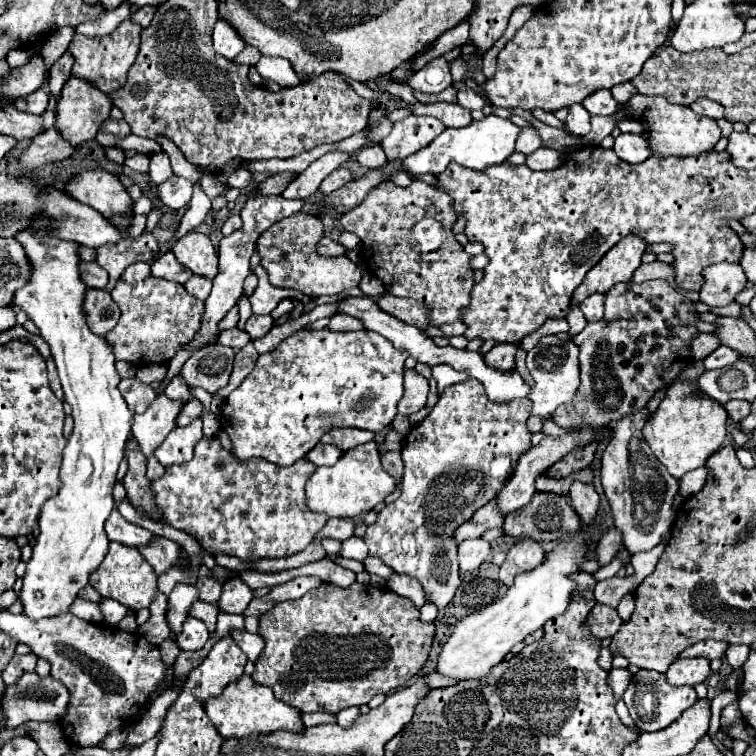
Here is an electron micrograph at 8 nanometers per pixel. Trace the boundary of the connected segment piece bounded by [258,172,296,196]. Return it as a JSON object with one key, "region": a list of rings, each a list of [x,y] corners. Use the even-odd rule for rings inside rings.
{"region":[[[280,172],[280,174],[274,174],[272,178],[268,178],[266,182],[262,182],[258,188],[260,192],[264,192],[264,196],[272,196],[272,194],[282,194],[284,188],[286,188],[286,182],[296,176],[292,172]]]}

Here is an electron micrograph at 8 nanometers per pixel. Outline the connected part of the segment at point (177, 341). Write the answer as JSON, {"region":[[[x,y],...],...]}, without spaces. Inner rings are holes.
{"region":[[[136,262],[126,268],[112,290],[112,300],[118,304],[122,314],[116,328],[106,334],[106,342],[112,346],[116,360],[130,362],[138,368],[150,364],[168,364],[172,356],[184,344],[188,344],[192,336],[196,336],[204,314],[204,304],[192,298],[184,286],[154,278],[148,262]]]}

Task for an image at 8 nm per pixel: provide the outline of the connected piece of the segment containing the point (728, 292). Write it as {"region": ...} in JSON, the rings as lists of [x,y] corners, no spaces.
{"region":[[[712,264],[702,272],[704,284],[700,288],[700,302],[708,306],[728,306],[736,294],[746,288],[746,274],[740,264]]]}

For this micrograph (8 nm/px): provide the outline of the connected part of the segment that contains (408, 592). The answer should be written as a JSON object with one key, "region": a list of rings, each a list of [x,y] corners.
{"region":[[[392,574],[392,580],[386,580],[386,586],[404,598],[410,598],[418,608],[422,608],[422,604],[426,602],[424,590],[420,588],[420,582],[416,578],[404,574]]]}

